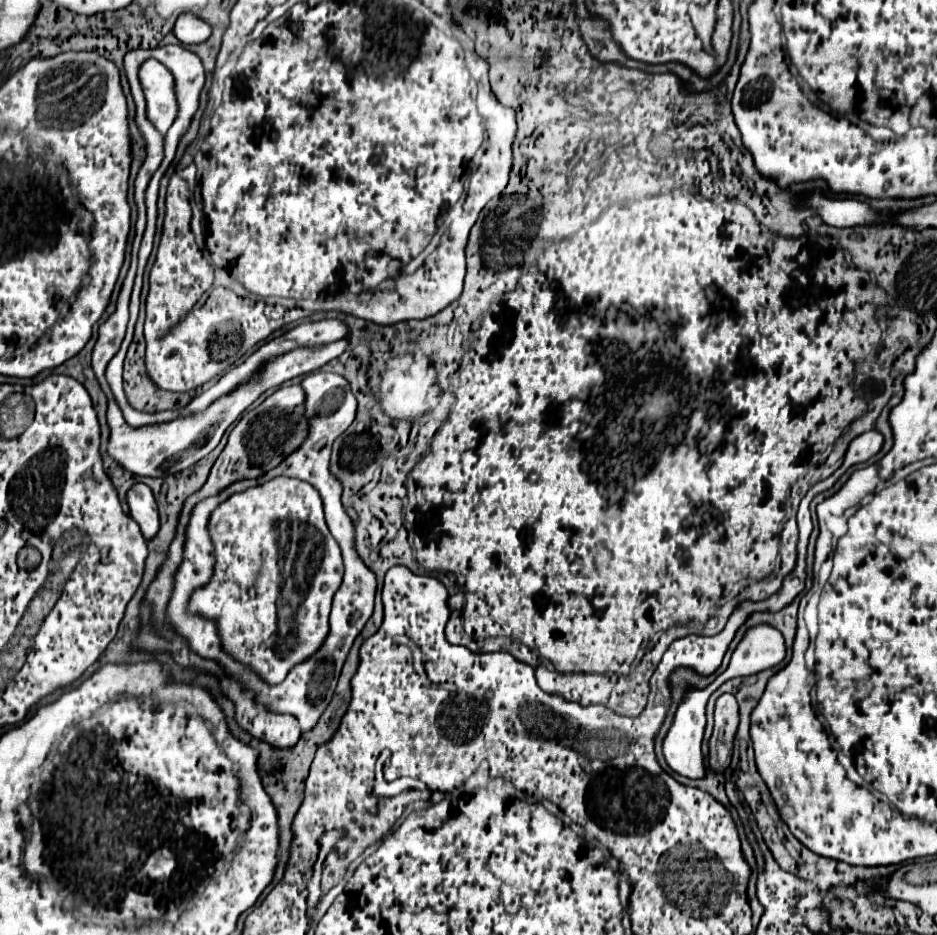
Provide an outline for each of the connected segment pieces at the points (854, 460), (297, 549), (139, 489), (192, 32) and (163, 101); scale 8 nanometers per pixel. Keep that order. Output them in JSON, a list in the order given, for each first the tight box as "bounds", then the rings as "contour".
[{"bounds":[844,430,882,470],"contour":[[[870,430],[870,432],[864,432],[860,436],[856,436],[848,450],[846,450],[846,456],[844,456],[844,470],[852,464],[860,464],[860,462],[866,462],[868,458],[872,458],[880,448],[882,448],[882,434],[876,432],[876,430]]]},{"bounds":[186,476,342,686],"contour":[[[276,476],[244,492],[236,492],[218,504],[210,514],[208,534],[214,546],[212,576],[208,584],[194,590],[186,610],[188,614],[212,618],[224,652],[274,686],[286,678],[292,666],[298,666],[320,650],[330,630],[328,614],[332,596],[342,584],[342,556],[326,526],[322,498],[304,480]]]},{"bounds":[126,484,158,540],"contour":[[[134,484],[128,494],[126,502],[130,506],[130,516],[142,528],[146,540],[150,540],[158,532],[158,508],[154,502],[154,494],[146,484]]]},{"bounds":[172,12,210,44],"contour":[[[184,12],[178,16],[172,32],[182,44],[200,44],[210,36],[210,26],[192,12]]]},{"bounds":[138,58,176,134],"contour":[[[148,58],[140,64],[138,78],[146,98],[148,120],[160,134],[166,134],[176,118],[176,98],[174,98],[174,78],[166,66]]]}]

